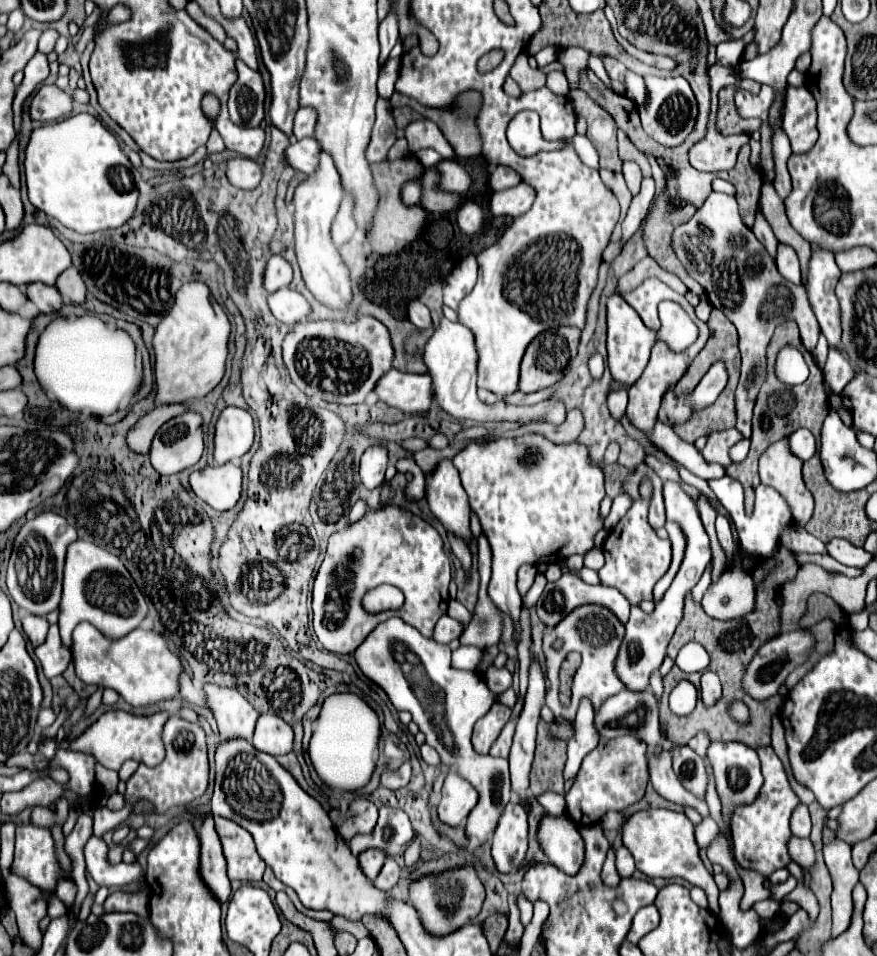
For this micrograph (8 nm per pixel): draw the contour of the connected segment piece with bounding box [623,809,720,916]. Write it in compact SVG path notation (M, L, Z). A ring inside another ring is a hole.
M647 809L633 813L623 827L623 843L633 853L637 869L647 877L681 877L691 885L701 887L709 901L709 909L716 916L719 914L719 889L713 881L713 875L705 869L699 857L699 845L695 841L695 823L685 817L685 813L671 809Z

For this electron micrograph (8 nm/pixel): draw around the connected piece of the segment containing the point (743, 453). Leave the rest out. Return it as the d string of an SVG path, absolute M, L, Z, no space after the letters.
M743 439L743 441L739 441L739 443L731 449L731 459L733 459L735 463L741 463L741 461L747 457L747 453L749 453L749 439Z

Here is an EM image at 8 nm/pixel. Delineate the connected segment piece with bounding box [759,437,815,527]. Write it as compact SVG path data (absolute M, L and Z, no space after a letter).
M789 437L775 441L767 453L761 455L759 459L759 475L761 475L761 483L775 487L779 493L783 493L783 497L787 499L791 511L793 511L793 519L797 525L805 525L811 517L813 517L813 509L815 509L815 501L811 491L807 491L805 481L803 481L803 461L791 453L789 447Z

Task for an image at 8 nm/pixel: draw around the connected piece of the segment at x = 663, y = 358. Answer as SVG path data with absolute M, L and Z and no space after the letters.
M699 319L699 341L695 341L695 345L691 345L691 347L685 351L685 355L671 355L671 351L667 351L667 345L665 345L663 341L655 341L655 345L653 345L653 349L651 349L651 359L649 359L649 363L647 363L647 367L645 367L641 379L635 381L635 383L629 387L627 415L629 415L631 423L633 423L637 429L647 431L647 433L653 431L653 427L655 427L655 423L657 423L657 411L659 411L659 405L661 405L661 401L663 401L663 395L679 383L679 379L685 375L687 367L693 363L695 355L705 347L705 343L707 343L709 337L711 337L711 331L709 331L707 323Z

